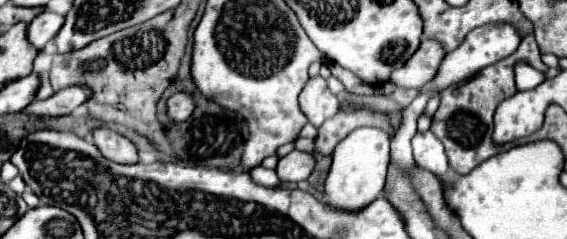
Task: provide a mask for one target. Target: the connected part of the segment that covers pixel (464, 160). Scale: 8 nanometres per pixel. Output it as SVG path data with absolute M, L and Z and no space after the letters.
M527 35L527 39L523 39L519 43L519 47L513 55L497 61L495 65L481 69L479 75L471 77L469 81L449 85L447 89L441 91L441 103L439 103L439 109L433 115L431 131L443 143L449 165L455 173L465 175L467 171L471 171L479 163L483 163L489 157L511 147L511 145L495 147L491 143L491 133L493 133L493 111L495 111L495 107L503 99L511 97L517 91L513 77L515 77L515 63L519 59L533 59L533 65L541 65L541 71L547 71L547 67L541 61L541 55L539 55L539 49L537 49L533 35Z

